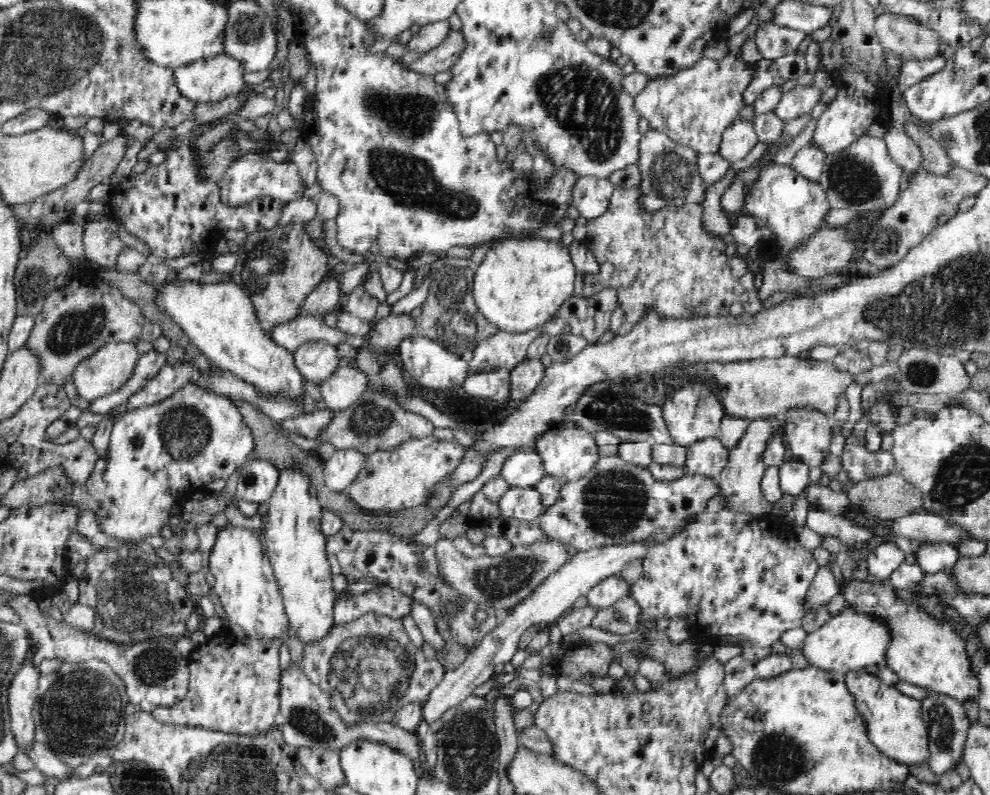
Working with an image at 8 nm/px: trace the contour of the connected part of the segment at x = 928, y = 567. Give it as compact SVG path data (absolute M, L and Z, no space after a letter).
M922 541L922 545L916 550L918 566L924 573L940 572L956 566L960 560L958 545L942 541L939 543Z

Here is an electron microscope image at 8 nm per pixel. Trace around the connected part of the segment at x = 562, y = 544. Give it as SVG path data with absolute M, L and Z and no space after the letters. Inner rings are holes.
M544 533L544 536L527 545L516 545L508 554L502 556L484 555L480 558L468 558L455 549L452 539L439 536L435 544L440 573L454 589L468 595L483 605L511 610L530 596L548 576L552 576L560 566L576 556L578 547Z

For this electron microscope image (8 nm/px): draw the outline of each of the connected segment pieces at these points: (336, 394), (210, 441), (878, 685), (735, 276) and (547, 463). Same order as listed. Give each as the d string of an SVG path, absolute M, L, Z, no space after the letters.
M343 362L319 389L327 408L335 411L354 404L371 385L369 375Z
M194 377L164 400L121 414L111 430L108 457L94 467L85 484L86 493L102 501L102 508L96 512L100 531L128 541L160 534L174 504L194 489L204 489L208 483L221 478L228 479L248 462L252 449L252 433L232 401L200 387Z
M848 671L847 688L857 698L858 711L867 723L870 741L890 759L901 764L927 764L931 758L929 732L922 721L921 701L906 696L895 686L880 682L868 671Z
M615 185L606 212L598 218L588 219L586 224L587 248L596 256L600 272L577 272L575 277L574 294L581 297L592 296L608 287L618 291L618 306L614 310L609 327L613 335L624 336L630 332L648 307L674 318L730 315L730 306L736 302L743 304L745 312L750 315L764 308L754 287L755 276L749 269L748 262L724 244L722 238L704 230L702 206L687 205L682 209L663 209L650 214L638 205L639 197L640 191L637 187Z
M566 420L557 427L550 428L544 434L539 435L534 440L534 446L542 457L542 461L544 461L544 468L547 474L553 476L563 486L580 481L596 466L596 463L601 458L599 446L593 433L588 433Z

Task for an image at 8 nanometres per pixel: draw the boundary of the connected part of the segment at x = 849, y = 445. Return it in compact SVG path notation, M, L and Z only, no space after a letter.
M853 435L846 439L840 458L842 469L856 483L865 478L892 473L895 465L891 451L880 448L871 452L866 448L864 438Z

